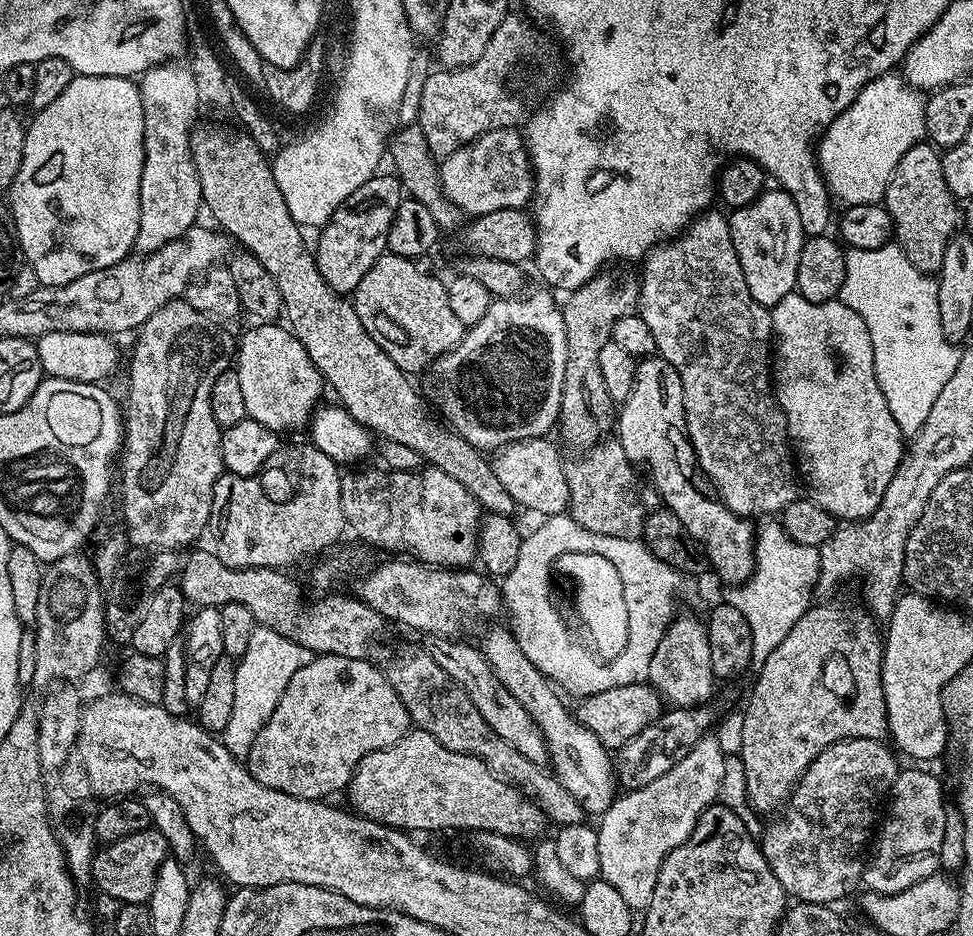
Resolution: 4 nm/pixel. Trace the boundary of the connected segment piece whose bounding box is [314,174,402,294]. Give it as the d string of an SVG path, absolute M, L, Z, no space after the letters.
M377 174L362 182L362 186L358 186L358 190L354 190L354 194L350 194L350 198L346 198L346 202L338 206L338 210L334 210L334 214L324 223L324 227L319 229L320 241L317 242L316 248L314 247L316 265L322 278L339 294L355 292L358 282L362 282L362 274L366 274L366 270L370 270L370 266L374 266L374 262L378 262L378 258L385 255L390 226L394 222L396 207L400 205L402 196L399 191L392 192L398 188L397 177L384 175Z

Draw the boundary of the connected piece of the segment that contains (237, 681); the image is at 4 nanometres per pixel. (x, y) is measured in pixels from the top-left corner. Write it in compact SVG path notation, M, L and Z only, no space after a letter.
M257 626L246 645L246 654L235 661L234 674L234 711L230 723L222 733L226 750L238 758L246 758L250 754L250 746L254 746L254 738L258 738L258 730L266 726L270 714L274 714L274 706L282 698L286 686L290 686L290 678L302 670L314 659L314 653L301 644L295 644L273 628Z

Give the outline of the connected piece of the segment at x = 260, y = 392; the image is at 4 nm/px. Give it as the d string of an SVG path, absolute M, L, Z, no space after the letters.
M260 322L248 329L238 344L234 367L239 374L249 419L272 432L283 434L286 430L305 427L311 421L326 385L305 347L285 325L278 325L276 322Z

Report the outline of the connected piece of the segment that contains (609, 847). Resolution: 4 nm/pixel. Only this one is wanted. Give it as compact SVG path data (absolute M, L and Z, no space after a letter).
M711 738L699 740L662 778L654 778L641 788L634 788L617 795L612 805L599 817L600 824L596 828L598 834L598 866L599 879L610 882L618 895L634 910L647 909L650 898L654 894L654 882L658 882L658 870L662 870L662 862L673 850L683 844L692 833L700 815L712 804L717 803L720 783L724 780L724 752L720 744Z

